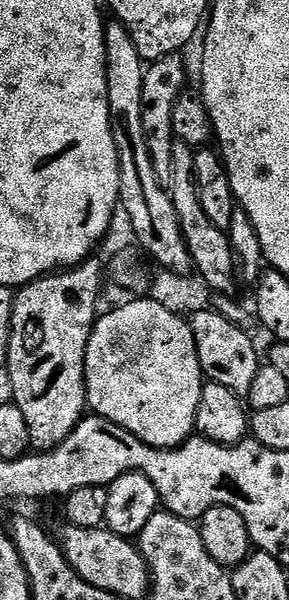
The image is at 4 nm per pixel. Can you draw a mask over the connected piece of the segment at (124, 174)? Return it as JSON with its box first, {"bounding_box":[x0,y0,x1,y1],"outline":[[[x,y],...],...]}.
{"bounding_box":[104,19,193,275],"outline":[[[109,19],[104,25],[106,38],[106,82],[108,83],[108,105],[112,115],[112,133],[120,159],[120,202],[122,212],[132,219],[132,232],[136,240],[157,260],[165,272],[189,275],[193,271],[192,255],[188,239],[184,237],[185,225],[172,200],[172,193],[161,184],[154,170],[154,162],[148,149],[148,139],[142,126],[142,82],[146,62],[130,38],[130,30],[122,21]]]}

